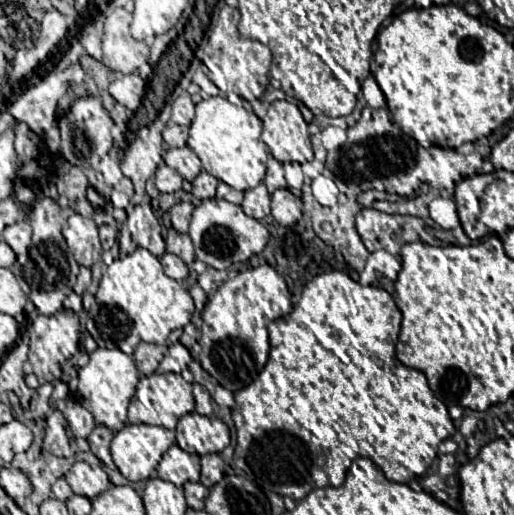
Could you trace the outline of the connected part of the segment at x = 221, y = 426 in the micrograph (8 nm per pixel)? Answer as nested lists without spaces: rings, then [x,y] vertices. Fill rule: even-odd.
[[[193,411],[179,419],[176,443],[188,453],[221,453],[229,445],[229,429],[223,421]]]

